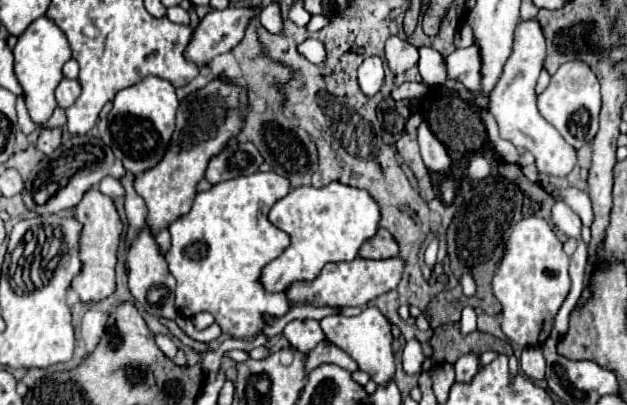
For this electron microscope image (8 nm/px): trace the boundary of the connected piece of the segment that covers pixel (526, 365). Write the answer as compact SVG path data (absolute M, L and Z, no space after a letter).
M526 347L520 355L520 367L522 367L522 373L530 379L544 379L546 359L540 347Z

